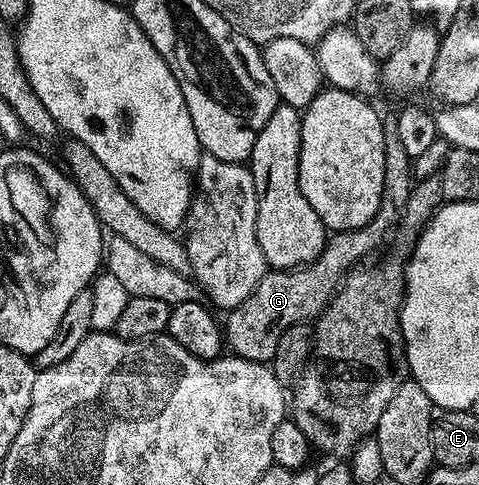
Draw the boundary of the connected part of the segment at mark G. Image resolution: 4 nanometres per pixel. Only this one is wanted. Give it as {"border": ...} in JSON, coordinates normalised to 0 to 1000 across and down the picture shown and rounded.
{"border":[[[818,247],[804,249],[802,256],[802,311],[806,355],[797,412],[785,443],[756,470],[695,480],[678,497],[674,520],[645,548],[622,548],[614,557],[562,555],[547,577],[539,577],[522,610],[514,610],[514,619],[505,619],[505,627],[497,627],[486,639],[474,641],[470,656],[476,658],[466,658],[463,687],[474,720],[491,736],[524,746],[566,748],[572,726],[580,726],[580,701],[589,701],[597,682],[610,672],[643,668],[666,656],[737,551],[754,536],[775,534],[768,530],[808,495],[810,480],[833,468],[835,447],[843,443],[843,431],[860,402],[864,369],[860,328],[848,322],[848,311],[831,289],[831,264]]]}

